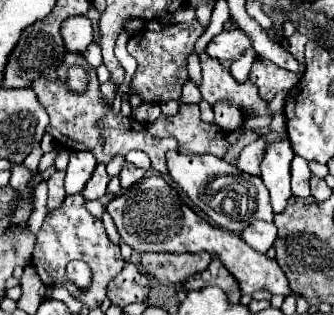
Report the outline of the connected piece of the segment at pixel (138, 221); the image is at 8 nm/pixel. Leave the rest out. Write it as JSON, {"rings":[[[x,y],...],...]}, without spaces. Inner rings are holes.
{"rings":[[[150,176],[142,182],[138,182],[136,186],[132,186],[128,190],[128,194],[120,194],[116,196],[108,206],[106,210],[110,212],[122,240],[134,248],[136,252],[200,252],[200,250],[206,250],[210,254],[218,254],[222,264],[232,272],[232,276],[238,280],[240,288],[242,288],[242,294],[246,296],[252,296],[254,292],[258,290],[268,290],[270,294],[280,294],[280,296],[290,296],[292,290],[290,290],[290,284],[288,284],[288,278],[286,274],[282,272],[282,268],[276,264],[276,260],[270,260],[266,254],[260,254],[256,250],[252,250],[238,234],[234,232],[226,232],[218,226],[212,226],[208,224],[204,218],[200,218],[190,206],[186,206],[178,194],[178,190],[174,190],[172,186],[168,186],[160,176]]]}

